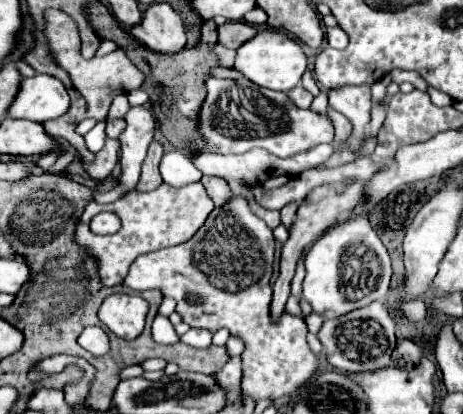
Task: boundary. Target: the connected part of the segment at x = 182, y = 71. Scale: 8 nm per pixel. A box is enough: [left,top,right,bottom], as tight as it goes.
[121,20,218,149]

